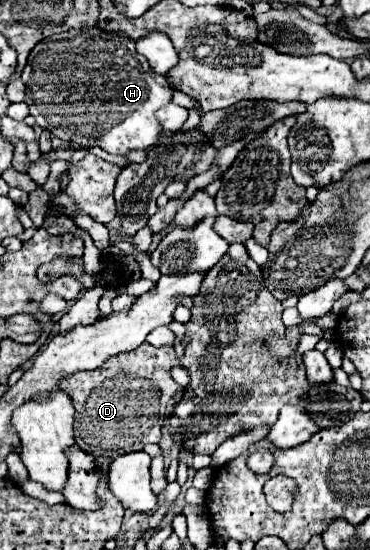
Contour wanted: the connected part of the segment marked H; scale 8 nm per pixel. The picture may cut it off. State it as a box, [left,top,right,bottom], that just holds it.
[21,27,173,155]

